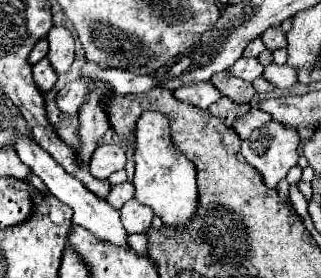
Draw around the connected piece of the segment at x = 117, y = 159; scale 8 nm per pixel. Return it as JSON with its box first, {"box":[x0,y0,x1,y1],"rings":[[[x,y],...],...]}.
{"box":[90,144,126,180],"rings":[[[102,144],[94,150],[94,156],[90,160],[90,174],[98,180],[106,180],[112,172],[124,170],[126,156],[124,148],[120,144]]]}

